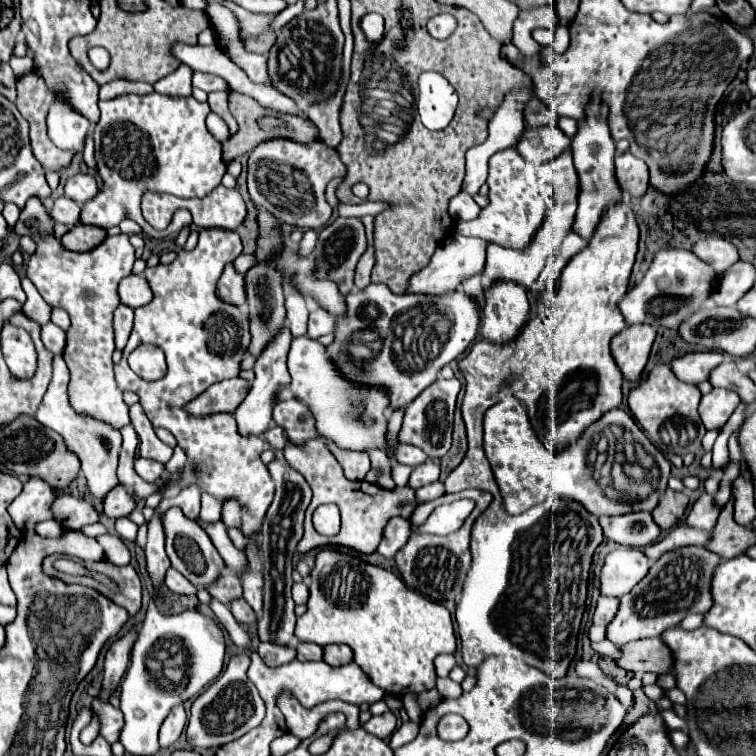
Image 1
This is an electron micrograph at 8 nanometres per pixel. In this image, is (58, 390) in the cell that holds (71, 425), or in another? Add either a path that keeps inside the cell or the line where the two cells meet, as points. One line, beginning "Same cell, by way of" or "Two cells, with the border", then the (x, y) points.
Same cell, by way of (55, 410)

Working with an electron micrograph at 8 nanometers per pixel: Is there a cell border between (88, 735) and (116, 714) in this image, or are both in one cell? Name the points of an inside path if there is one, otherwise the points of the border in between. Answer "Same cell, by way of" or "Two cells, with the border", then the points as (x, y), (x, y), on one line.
Two cells, with the border (94, 712), (98, 712), (98, 715), (101, 720), (99, 738)

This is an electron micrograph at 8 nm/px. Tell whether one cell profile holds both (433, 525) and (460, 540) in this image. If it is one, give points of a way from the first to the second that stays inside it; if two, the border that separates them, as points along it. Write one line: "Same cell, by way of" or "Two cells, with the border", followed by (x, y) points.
Two cells, with the border (476, 504), (470, 516), (466, 518), (464, 525), (459, 530), (456, 530), (456, 532), (452, 532), (448, 535), (431, 535), (428, 533), (412, 534)

